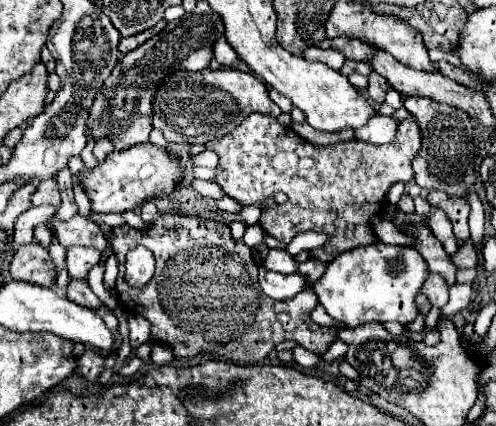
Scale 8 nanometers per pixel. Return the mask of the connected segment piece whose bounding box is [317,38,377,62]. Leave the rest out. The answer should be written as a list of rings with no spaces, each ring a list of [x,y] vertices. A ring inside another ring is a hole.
[[[325,38],[321,44],[317,44],[321,48],[333,48],[333,50],[339,50],[345,58],[349,60],[371,60],[373,54],[377,52],[377,46],[369,46],[361,40],[351,40],[351,38],[335,38],[335,40],[329,40]]]

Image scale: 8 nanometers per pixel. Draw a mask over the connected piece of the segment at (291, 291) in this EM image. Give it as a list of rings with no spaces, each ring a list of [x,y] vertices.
[[[261,266],[259,270],[259,284],[263,292],[273,300],[289,300],[301,290],[307,290],[307,276],[293,272],[293,274],[279,274]]]

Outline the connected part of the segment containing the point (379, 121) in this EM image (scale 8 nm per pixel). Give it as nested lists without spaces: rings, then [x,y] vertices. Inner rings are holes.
[[[375,116],[373,120],[369,120],[367,128],[361,128],[355,132],[355,138],[365,140],[369,144],[389,144],[391,138],[395,138],[399,120],[395,120],[393,116]]]

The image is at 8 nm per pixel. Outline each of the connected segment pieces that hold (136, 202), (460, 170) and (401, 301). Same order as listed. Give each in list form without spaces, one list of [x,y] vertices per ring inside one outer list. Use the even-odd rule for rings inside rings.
[[[145,142],[121,152],[111,152],[103,164],[85,174],[81,186],[91,200],[93,212],[127,212],[139,208],[149,198],[171,196],[181,182],[181,172],[183,168],[177,154]]]
[[[407,98],[403,106],[417,118],[421,128],[421,150],[413,162],[415,184],[425,190],[443,190],[449,196],[465,196],[473,190],[473,140],[471,140],[471,118],[453,106],[433,102],[429,98]]]
[[[375,242],[343,252],[329,262],[327,272],[313,284],[313,290],[327,314],[347,328],[367,322],[409,324],[419,314],[415,308],[415,296],[427,274],[429,268],[425,268],[425,260],[421,260],[419,252],[413,248]],[[391,264],[403,264],[403,268],[395,270]]]

